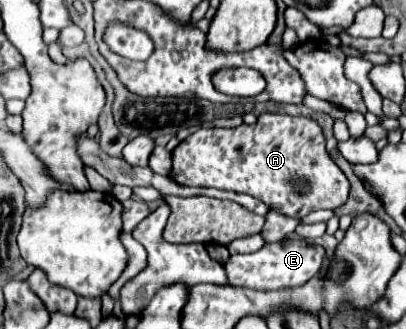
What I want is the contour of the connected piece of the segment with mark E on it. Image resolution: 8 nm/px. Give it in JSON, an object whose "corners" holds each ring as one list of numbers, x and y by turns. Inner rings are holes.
{"corners":[[302,238,282,240,264,244,260,250,250,254,234,254,224,264,228,282,232,286,244,286,252,290,282,290,282,288,296,288,306,284,310,278,316,276,324,258,324,248,318,244,310,244]]}

